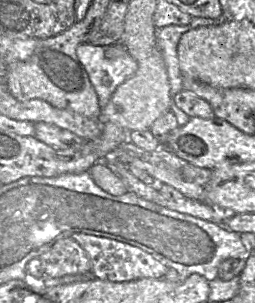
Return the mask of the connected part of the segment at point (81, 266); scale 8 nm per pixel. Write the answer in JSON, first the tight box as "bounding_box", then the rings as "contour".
{"bounding_box":[38,238,91,278],"contour":[[[72,238],[58,240],[38,258],[44,274],[51,278],[91,272],[91,264],[86,252]]]}

